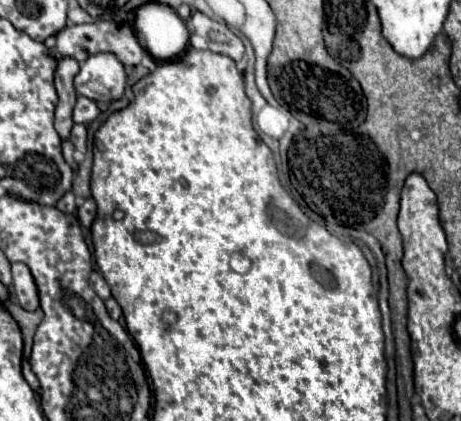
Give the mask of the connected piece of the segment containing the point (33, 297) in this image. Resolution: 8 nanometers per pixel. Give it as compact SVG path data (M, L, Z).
M11 263L11 269L13 269L13 293L17 297L17 303L27 311L37 309L39 307L37 287L29 267L25 263Z

